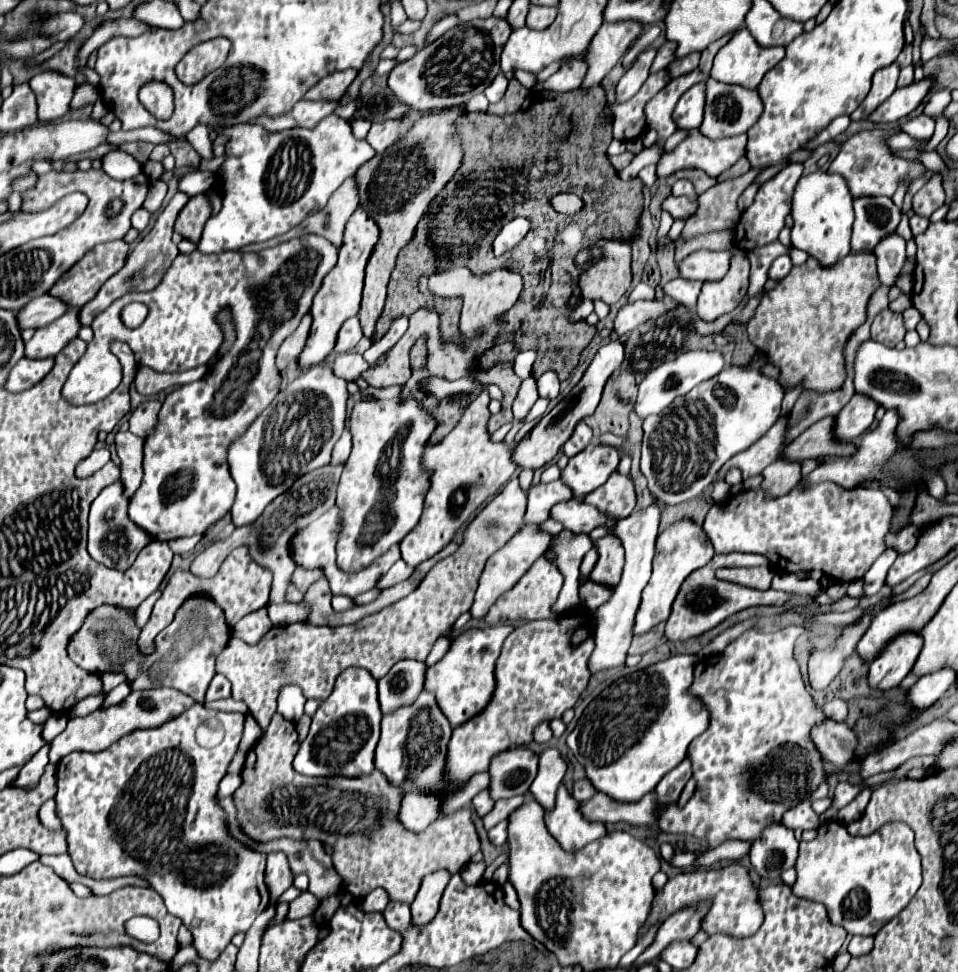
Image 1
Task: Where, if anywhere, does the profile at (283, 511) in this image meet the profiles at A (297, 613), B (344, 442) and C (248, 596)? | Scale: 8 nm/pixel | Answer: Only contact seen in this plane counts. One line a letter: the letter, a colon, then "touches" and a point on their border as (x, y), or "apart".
A: touches (278, 602)
B: touches (335, 465)
C: touches (223, 563)

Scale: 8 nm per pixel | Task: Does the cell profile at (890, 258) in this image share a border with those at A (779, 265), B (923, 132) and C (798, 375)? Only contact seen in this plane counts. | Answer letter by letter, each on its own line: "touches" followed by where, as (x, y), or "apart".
A: apart
B: apart
C: touches (876, 268)

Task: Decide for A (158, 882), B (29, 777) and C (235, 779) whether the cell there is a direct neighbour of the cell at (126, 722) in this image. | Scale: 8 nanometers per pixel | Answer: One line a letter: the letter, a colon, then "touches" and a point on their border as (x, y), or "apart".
A: touches (125, 734)
B: touches (47, 753)
C: apart

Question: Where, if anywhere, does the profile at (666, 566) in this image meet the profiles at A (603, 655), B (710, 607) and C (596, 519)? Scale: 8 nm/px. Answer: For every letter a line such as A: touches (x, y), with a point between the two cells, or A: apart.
A: touches (645, 585)
B: touches (683, 583)
C: apart

